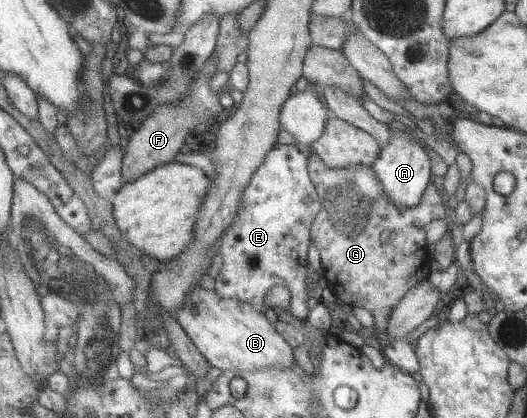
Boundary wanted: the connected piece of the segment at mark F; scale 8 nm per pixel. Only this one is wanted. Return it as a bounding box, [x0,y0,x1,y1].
[122,57,224,184]

